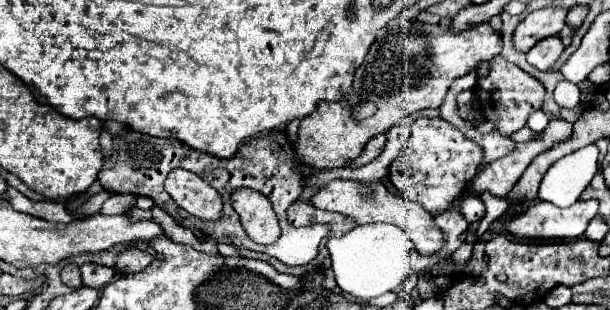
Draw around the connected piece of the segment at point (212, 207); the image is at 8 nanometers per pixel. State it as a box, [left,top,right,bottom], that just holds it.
[165,170,221,220]

